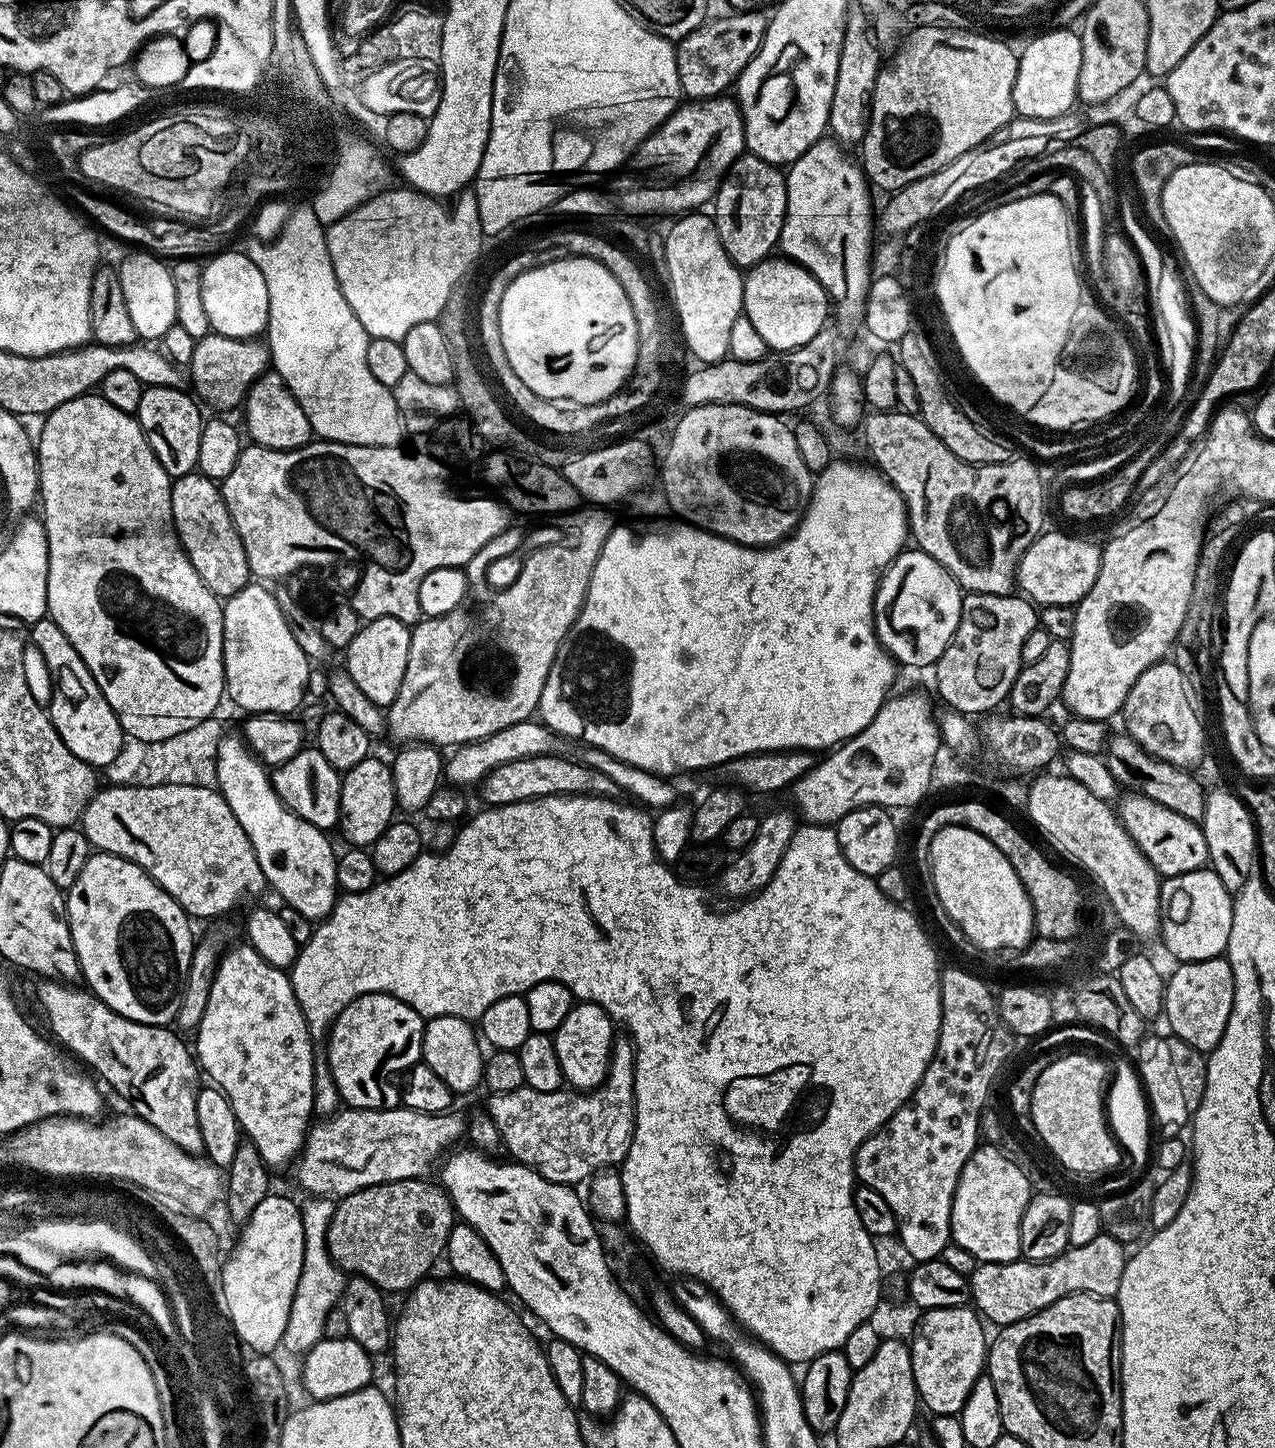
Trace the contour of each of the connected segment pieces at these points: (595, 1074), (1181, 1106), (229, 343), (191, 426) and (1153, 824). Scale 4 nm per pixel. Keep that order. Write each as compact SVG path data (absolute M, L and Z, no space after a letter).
M587 1002L573 1003L570 1014L562 1026L554 1033L558 1062L562 1062L562 1074L573 1089L590 1092L599 1088L608 1076L608 1067L612 1061L612 1042L614 1039L614 1021L602 1006Z
M1171 1034L1145 1035L1135 1052L1134 1064L1143 1083L1151 1115L1164 1124L1187 1125L1202 1102L1208 1069L1205 1053Z
M211 331L197 340L194 346L194 358L190 358L186 372L190 377L190 388L192 384L191 391L200 404L204 406L209 404L210 407L220 411L217 413L228 414L231 408L239 409L243 405L250 386L254 386L257 378L263 372L269 371L269 368L270 353L263 339L226 338L222 334Z
M148 386L142 394L142 402L138 402L138 410L134 414L136 421L140 423L158 462L170 477L185 476L188 472L197 471L198 442L202 442L205 422L200 411L201 405L184 388Z
M1121 795L1118 800L1118 815L1122 826L1130 834L1137 848L1142 850L1142 854L1146 854L1146 858L1161 877L1186 874L1208 864L1208 847L1204 830L1197 821L1182 818L1182 814L1174 814L1174 810L1154 802L1149 796L1124 795Z

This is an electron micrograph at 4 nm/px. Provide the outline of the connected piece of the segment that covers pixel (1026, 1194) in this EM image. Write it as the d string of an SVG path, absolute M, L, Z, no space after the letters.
M995 1144L976 1147L966 1166L962 1166L962 1174L954 1190L951 1243L968 1250L978 1262L986 1264L1021 1259L1022 1214L1033 1195L1034 1189L1026 1174L1022 1174L1020 1167L1003 1148Z

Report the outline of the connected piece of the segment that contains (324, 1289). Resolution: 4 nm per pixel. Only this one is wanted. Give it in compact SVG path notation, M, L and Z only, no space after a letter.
M312 1196L303 1201L302 1238L304 1253L302 1254L302 1274L298 1274L298 1286L294 1290L294 1302L290 1306L290 1318L286 1318L286 1334L282 1341L283 1351L303 1354L309 1352L318 1341L325 1339L324 1323L328 1315L341 1303L346 1281L345 1273L330 1258L330 1250L326 1242L326 1234L330 1226L330 1218L334 1218L337 1201L326 1196Z

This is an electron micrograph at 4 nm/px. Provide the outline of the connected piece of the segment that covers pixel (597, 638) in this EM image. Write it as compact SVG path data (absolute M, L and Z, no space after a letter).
M836 458L826 466L826 470L819 472L800 524L786 539L776 544L737 544L687 522L648 522L645 528L617 523L602 546L602 554L598 554L582 610L574 626L570 626L568 637L560 643L546 686L542 686L538 716L545 727L569 741L598 747L632 767L665 778L674 777L675 772L692 772L695 768L712 770L728 760L754 756L757 752L789 752L801 748L816 754L819 748L831 750L843 744L849 736L866 730L885 700L889 699L898 671L896 661L876 637L876 591L884 571L905 551L904 539L909 539L910 529L908 507L896 487L885 480L875 467L863 468L852 462L848 458Z

